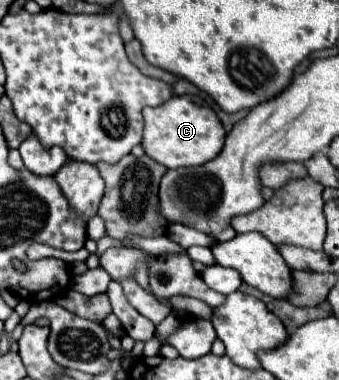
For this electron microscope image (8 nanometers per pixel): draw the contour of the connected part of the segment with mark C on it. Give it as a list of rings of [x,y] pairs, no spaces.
[[[173,96],[169,102],[143,110],[143,140],[141,146],[149,158],[163,164],[165,168],[189,168],[201,166],[213,160],[225,142],[225,130],[209,106],[197,106],[189,96]]]

